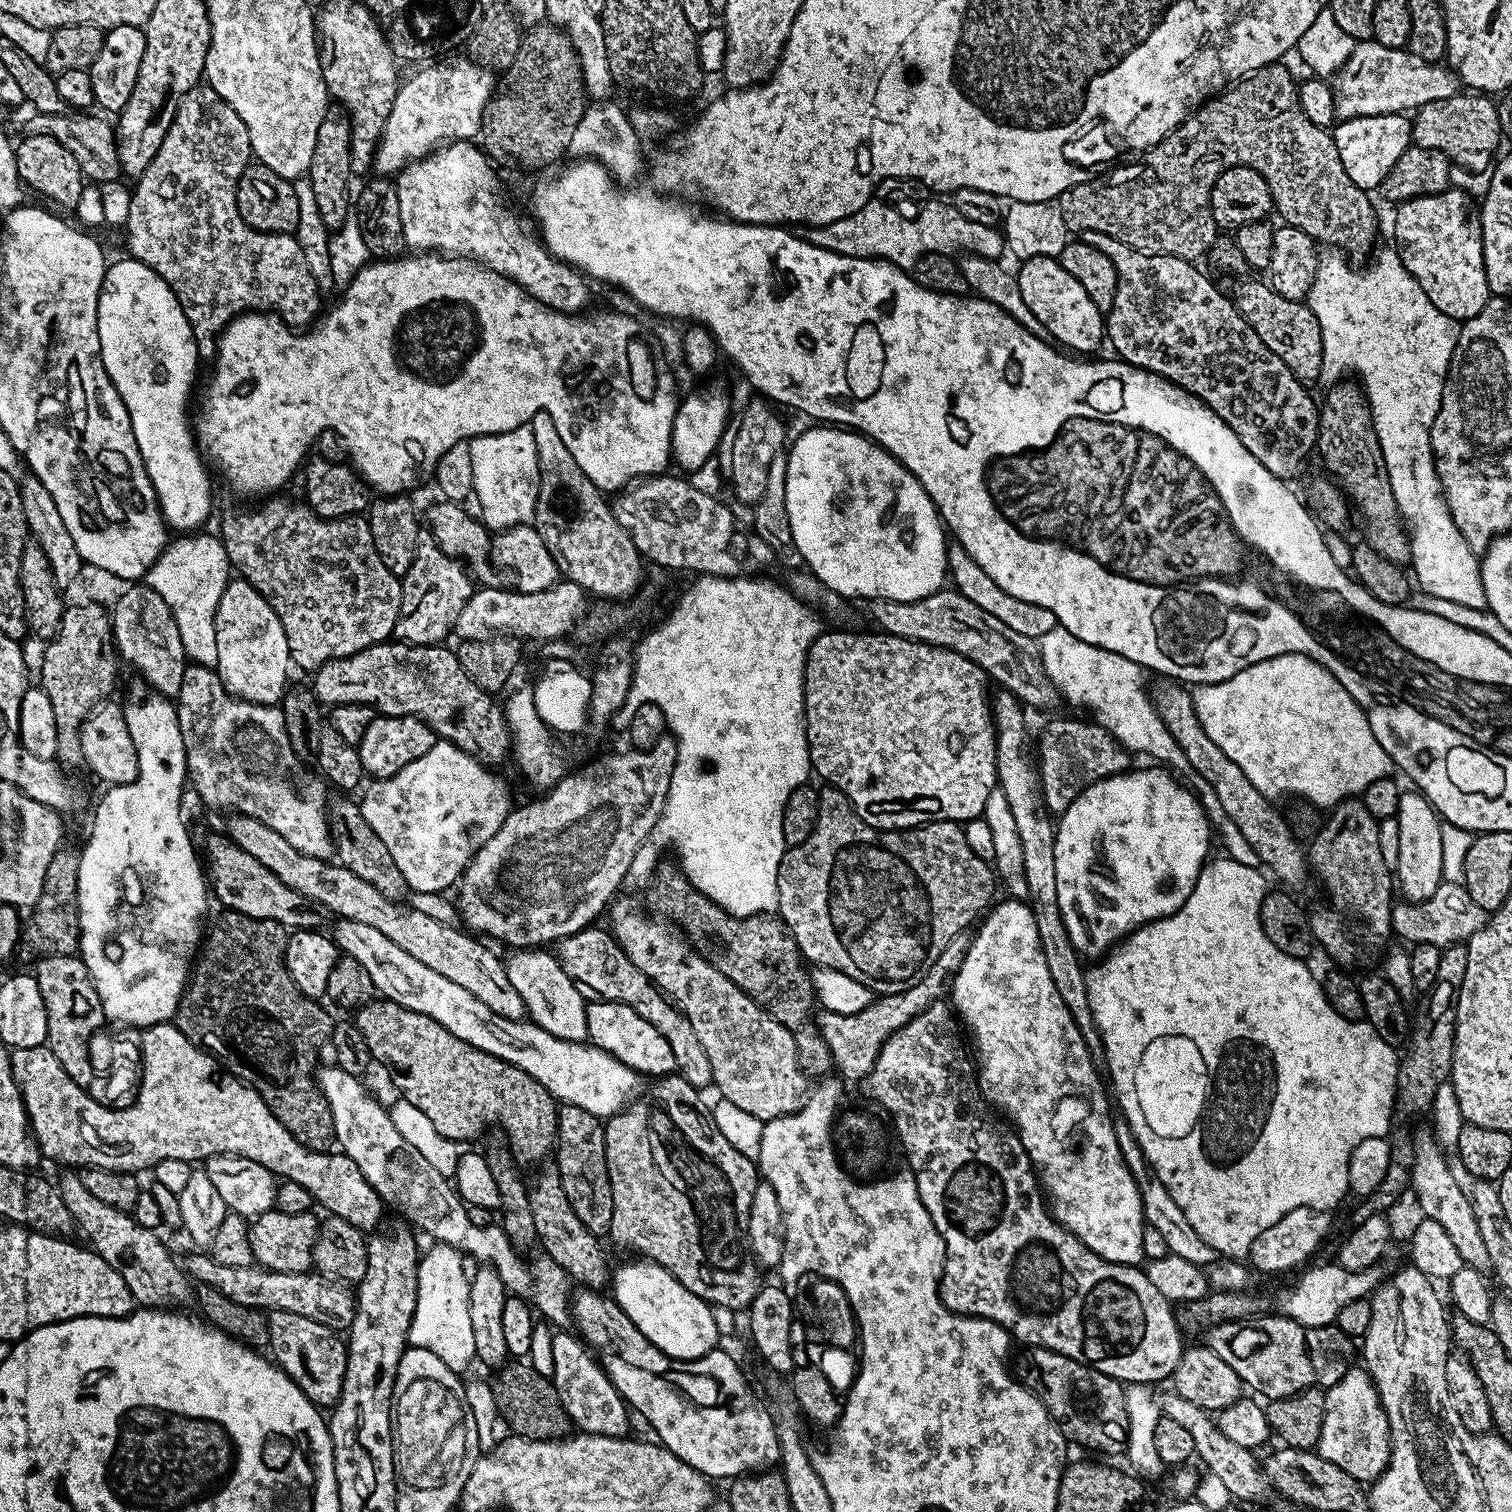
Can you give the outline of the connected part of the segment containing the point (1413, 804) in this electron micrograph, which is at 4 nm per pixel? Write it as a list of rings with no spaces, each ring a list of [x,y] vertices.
[[[1404,790],[1400,793],[1400,801],[1398,802],[1398,810],[1395,814],[1398,822],[1398,866],[1394,869],[1395,879],[1398,881],[1398,892],[1400,892],[1405,901],[1415,902],[1430,898],[1430,894],[1434,894],[1434,890],[1438,890],[1438,886],[1444,880],[1442,874],[1442,823],[1436,811],[1432,809],[1432,803],[1421,792],[1415,790]]]

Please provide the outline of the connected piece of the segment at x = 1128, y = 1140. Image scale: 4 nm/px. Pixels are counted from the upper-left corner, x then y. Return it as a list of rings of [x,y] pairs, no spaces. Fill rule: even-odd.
[[[1122,1118],[1113,1123],[1113,1128],[1114,1134],[1118,1138],[1118,1146],[1122,1150],[1122,1158],[1130,1170],[1138,1188],[1138,1194],[1142,1198],[1142,1210],[1147,1227],[1158,1230],[1158,1234],[1162,1234],[1171,1255],[1186,1258],[1186,1262],[1194,1262],[1201,1266],[1211,1266],[1217,1263],[1216,1251],[1206,1242],[1202,1242],[1198,1230],[1194,1230],[1194,1226],[1190,1226],[1190,1222],[1186,1222],[1186,1214],[1182,1210],[1178,1210],[1178,1202],[1174,1202],[1174,1198],[1170,1198],[1168,1187],[1160,1181],[1158,1174],[1152,1171],[1142,1146],[1138,1146],[1138,1138],[1134,1138],[1134,1130],[1130,1130],[1130,1126]]]

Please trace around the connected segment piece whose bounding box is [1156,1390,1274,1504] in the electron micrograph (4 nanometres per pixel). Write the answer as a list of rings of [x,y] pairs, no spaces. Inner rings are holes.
[[[1174,1390],[1157,1397],[1161,1415],[1170,1417],[1174,1422],[1180,1423],[1190,1433],[1194,1441],[1195,1452],[1198,1460],[1205,1464],[1207,1471],[1214,1478],[1218,1478],[1230,1490],[1233,1501],[1245,1500],[1248,1504],[1260,1504],[1263,1500],[1273,1499],[1272,1484],[1266,1478],[1261,1461],[1256,1460],[1257,1453],[1251,1448],[1235,1444],[1222,1434],[1217,1421],[1204,1409],[1186,1401]]]

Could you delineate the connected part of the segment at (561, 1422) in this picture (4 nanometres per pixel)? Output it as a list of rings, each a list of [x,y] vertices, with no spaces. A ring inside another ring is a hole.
[[[508,1362],[503,1365],[495,1373],[496,1380],[493,1379],[491,1381],[492,1393],[494,1394],[494,1402],[496,1403],[496,1411],[498,1413],[499,1419],[501,1421],[504,1420],[508,1423],[507,1431],[511,1433],[513,1436],[525,1436],[526,1438],[530,1438],[531,1440],[559,1440],[571,1433],[573,1431],[574,1425],[572,1423],[571,1418],[566,1414],[566,1410],[562,1406],[562,1398],[558,1394],[558,1390],[556,1389],[556,1385],[552,1383],[551,1379],[543,1377],[541,1374],[538,1374],[537,1370],[532,1368],[532,1365],[528,1362]]]

